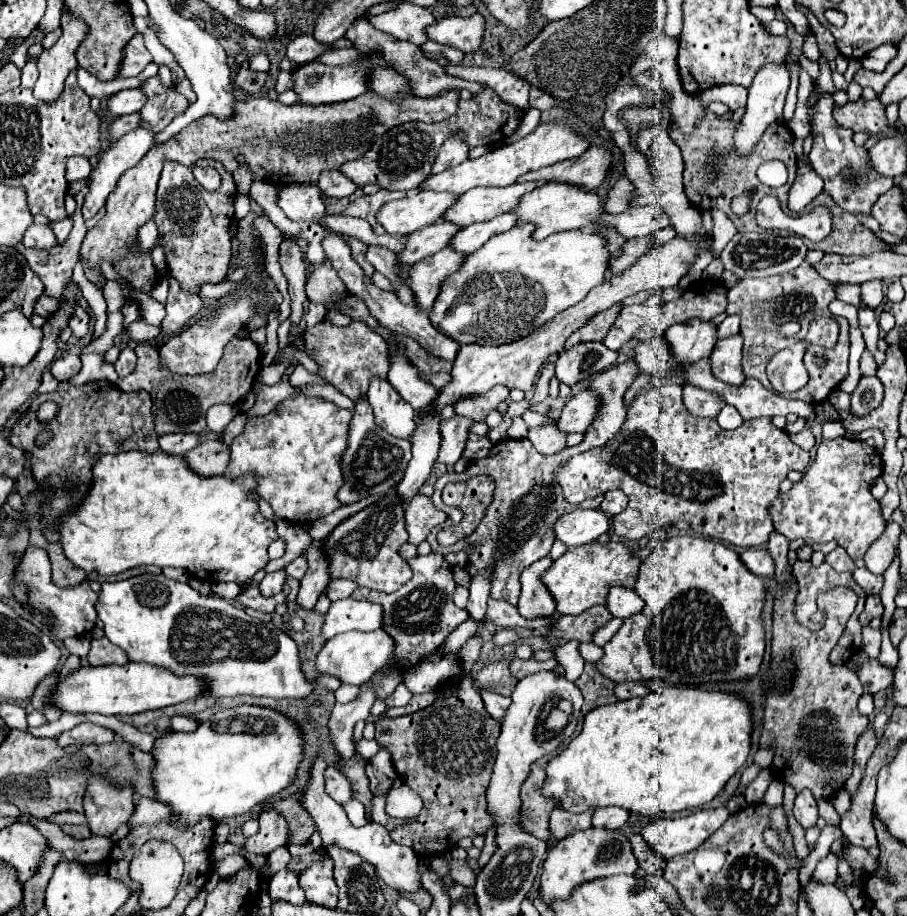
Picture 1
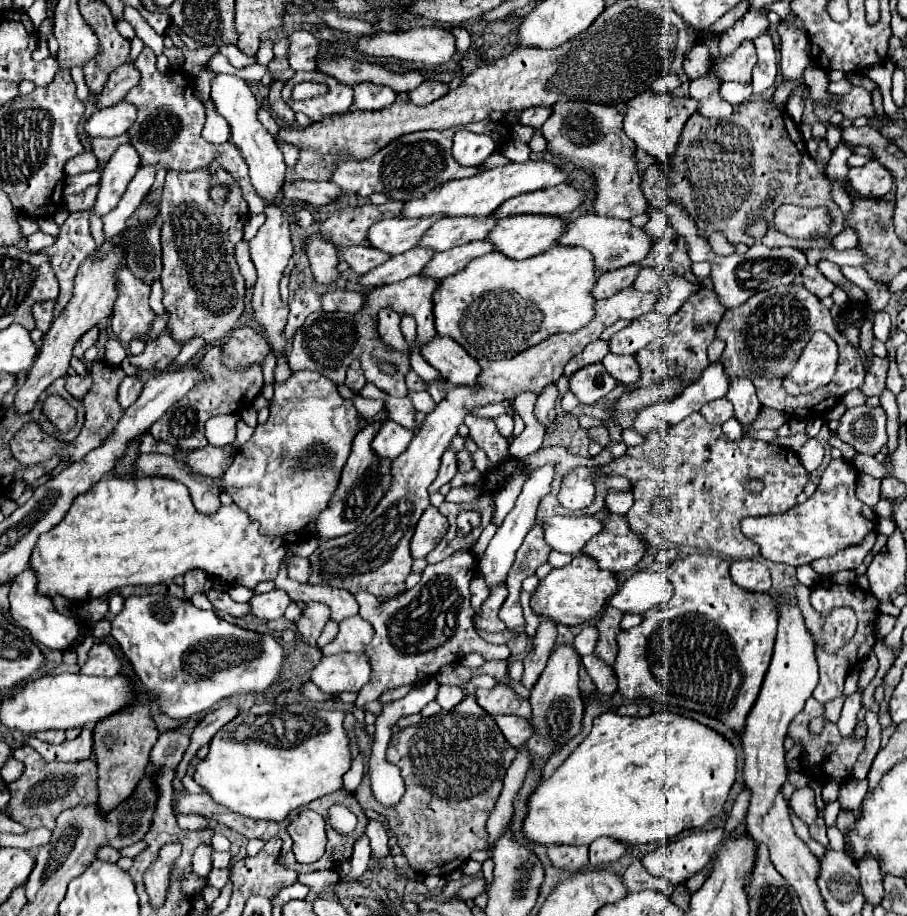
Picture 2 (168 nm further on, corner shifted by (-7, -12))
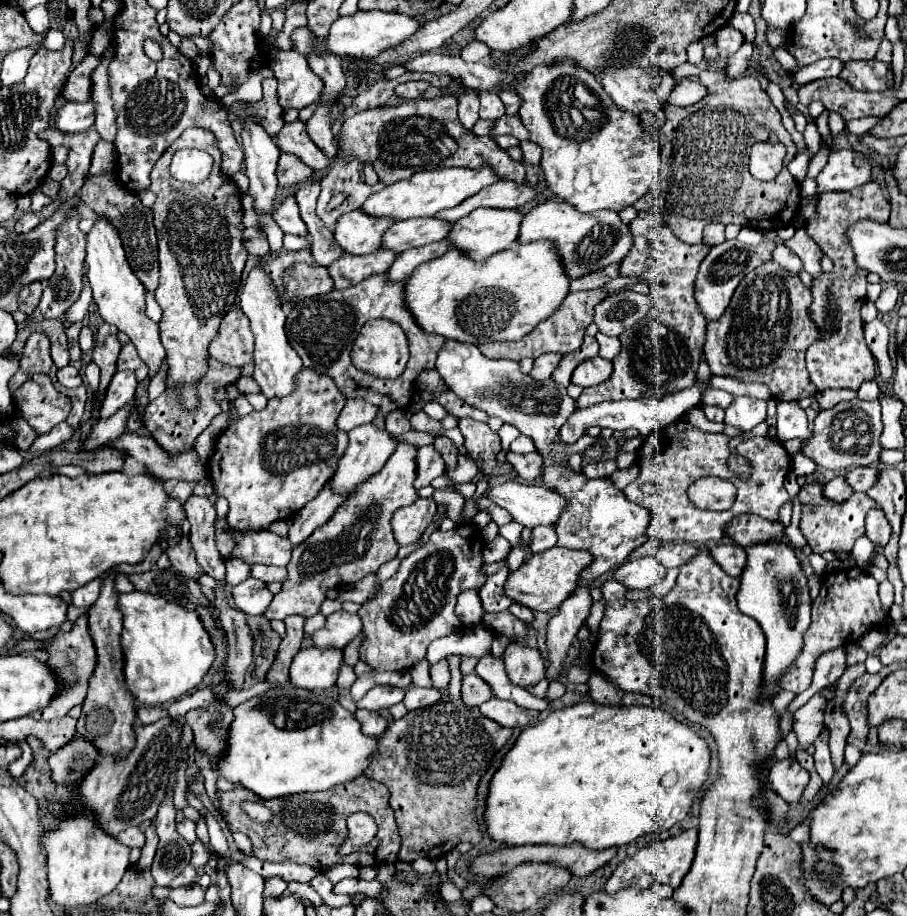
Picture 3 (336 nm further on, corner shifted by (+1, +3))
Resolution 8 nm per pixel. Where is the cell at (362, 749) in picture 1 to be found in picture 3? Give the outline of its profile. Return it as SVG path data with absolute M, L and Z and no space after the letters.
M335 647L301 649L291 663L289 681L293 683L293 687L303 687L309 691L331 689L337 681L341 663L343 663L343 649Z

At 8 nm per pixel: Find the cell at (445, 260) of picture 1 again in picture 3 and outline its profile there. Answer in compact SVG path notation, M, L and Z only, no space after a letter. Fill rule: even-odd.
M387 273L367 277L359 285L353 285L343 291L331 291L325 295L317 297L307 297L303 301L297 301L297 305L289 311L287 323L285 323L285 333L291 343L291 347L299 353L303 359L303 365L309 369L315 369L317 373L329 375L335 379L335 383L341 387L345 397L361 397L381 409L379 417L373 421L373 425L383 427L385 425L385 415L393 409L407 407L411 399L411 387L415 377L423 369L433 369L435 367L435 357L441 345L445 343L443 337L435 333L423 333L419 329L415 317L411 317L411 311L405 305L405 283L403 281L387 281ZM369 319L389 319L401 325L401 329L407 335L409 341L409 351L411 357L407 361L405 373L401 373L395 379L381 379L381 377L371 377L365 375L363 371L357 371L351 365L349 353L351 345L355 341L355 331L361 329Z

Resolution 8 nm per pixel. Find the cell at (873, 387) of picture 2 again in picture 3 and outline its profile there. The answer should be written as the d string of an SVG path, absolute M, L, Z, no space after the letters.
M869 181L867 185L855 187L851 191L821 193L817 219L805 223L805 231L819 243L823 253L835 263L835 269L831 273L823 273L821 277L817 277L811 287L813 303L809 309L813 321L821 327L823 337L821 341L814 342L807 349L805 361L811 381L819 391L839 389L839 387L859 389L863 381L875 379L877 375L875 357L871 357L871 351L867 349L863 337L863 321L859 315L869 285L867 271L855 265L855 253L851 253L851 245L847 245L847 237L843 237L847 225L853 225L855 221L861 219L871 219L879 223L887 223L889 219L889 201L885 199L879 183L875 181Z

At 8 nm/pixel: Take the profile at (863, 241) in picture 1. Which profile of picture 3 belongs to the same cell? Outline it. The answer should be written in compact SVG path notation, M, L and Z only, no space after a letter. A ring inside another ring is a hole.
M703 69L699 79L709 89L705 99L689 107L665 107L665 123L659 129L659 177L633 207L637 211L661 211L663 221L685 243L699 243L709 223L735 223L761 231L791 225L801 207L801 187L787 169L797 147L781 123L781 113L757 77L729 79L723 73ZM769 135L777 135L787 147L787 157L773 181L759 181L749 173L749 153L753 143L767 141ZM749 197L753 197L753 203L747 203Z

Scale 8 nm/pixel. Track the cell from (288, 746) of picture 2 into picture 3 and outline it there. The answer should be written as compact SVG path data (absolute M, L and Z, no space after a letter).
M279 687L269 689L267 693L235 707L235 721L231 723L227 735L227 749L217 761L217 773L229 783L241 785L261 799L287 797L307 791L325 791L333 785L359 777L367 767L367 757L375 751L375 745L375 737L365 737L355 715L343 709L335 699L315 695L307 689Z

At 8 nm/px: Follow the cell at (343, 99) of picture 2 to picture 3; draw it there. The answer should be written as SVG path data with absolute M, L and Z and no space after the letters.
M295 49L275 53L269 67L279 81L277 93L279 93L279 105L283 109L289 107L303 109L321 97L323 81L315 77L311 67L307 65L307 59L299 57Z

